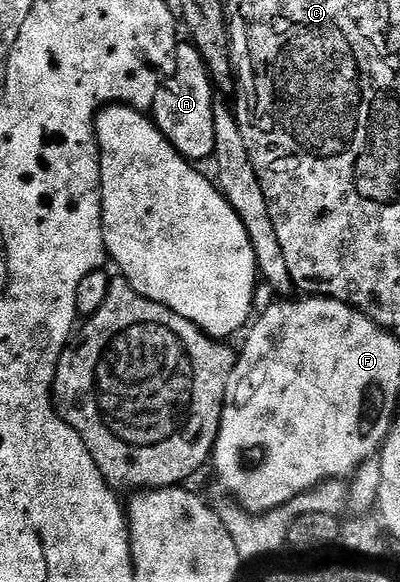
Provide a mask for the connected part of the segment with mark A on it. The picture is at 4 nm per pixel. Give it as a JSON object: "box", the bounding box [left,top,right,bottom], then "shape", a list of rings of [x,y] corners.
{"box":[150,44,217,164],"shape":[[[191,44],[177,45],[174,69],[176,71],[173,72],[172,79],[170,74],[161,85],[158,96],[154,96],[150,117],[181,156],[193,164],[200,164],[203,158],[211,159],[214,155],[214,104],[217,101],[212,95],[214,79],[208,63],[200,55],[200,49]]]}

